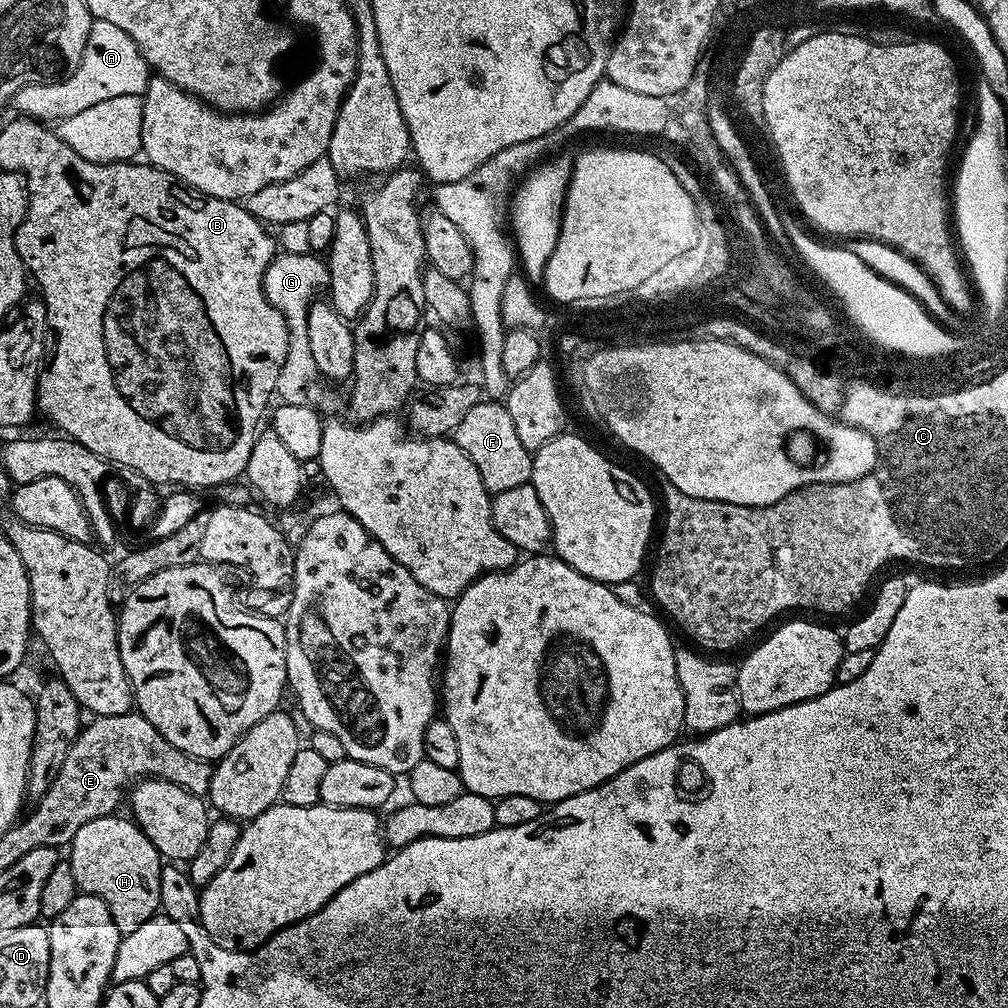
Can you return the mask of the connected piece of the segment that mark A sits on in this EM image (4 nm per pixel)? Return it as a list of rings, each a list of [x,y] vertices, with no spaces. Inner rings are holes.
[[[95,20],[83,48],[82,62],[74,74],[66,80],[50,84],[24,86],[9,100],[9,109],[17,115],[28,115],[43,123],[56,124],[109,98],[141,97],[148,88],[151,77],[152,70],[134,40],[114,23]]]

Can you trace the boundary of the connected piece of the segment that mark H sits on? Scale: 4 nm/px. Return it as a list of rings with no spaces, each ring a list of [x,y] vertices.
[[[120,814],[94,818],[74,834],[70,863],[74,870],[76,887],[81,893],[97,896],[110,906],[114,926],[121,934],[138,930],[142,922],[161,911],[159,902],[159,876],[162,857],[136,825],[135,819],[123,820]]]

